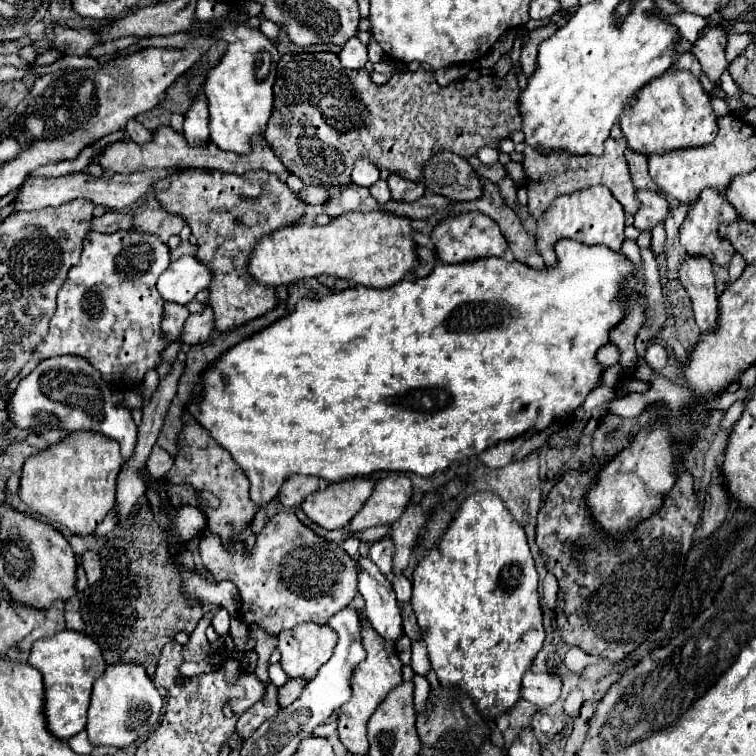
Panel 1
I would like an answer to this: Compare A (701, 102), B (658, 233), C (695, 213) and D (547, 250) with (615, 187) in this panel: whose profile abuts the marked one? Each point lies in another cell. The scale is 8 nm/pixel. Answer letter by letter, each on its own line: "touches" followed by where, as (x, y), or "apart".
A: touches (626, 141)
B: apart
C: apart
D: touches (583, 189)

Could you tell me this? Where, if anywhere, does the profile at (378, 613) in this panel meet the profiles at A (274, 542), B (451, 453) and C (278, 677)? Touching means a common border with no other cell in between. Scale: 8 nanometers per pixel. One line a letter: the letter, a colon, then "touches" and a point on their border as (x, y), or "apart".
A: touches (358, 575)
B: apart
C: apart

